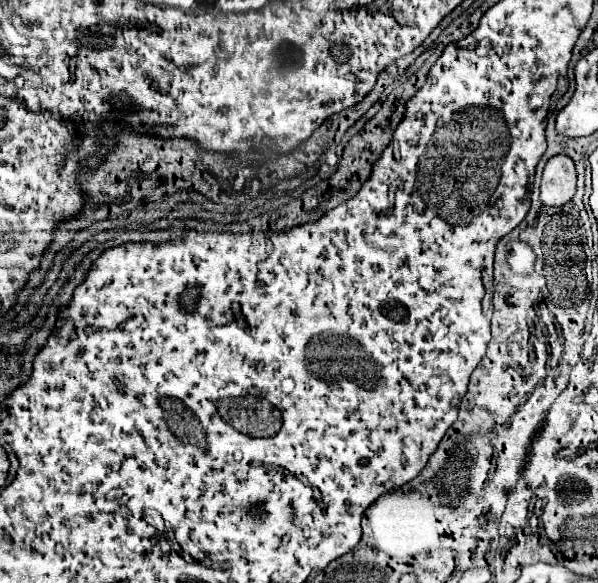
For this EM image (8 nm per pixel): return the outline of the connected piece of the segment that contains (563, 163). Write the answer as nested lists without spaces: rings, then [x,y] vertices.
[[[567,154],[549,158],[541,180],[541,202],[545,206],[563,206],[573,198],[575,186],[575,162]]]

